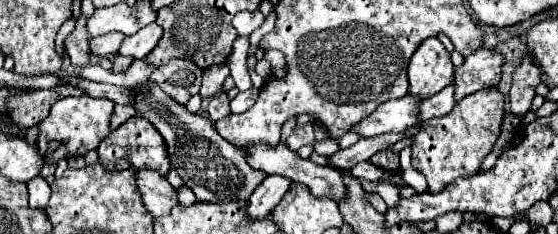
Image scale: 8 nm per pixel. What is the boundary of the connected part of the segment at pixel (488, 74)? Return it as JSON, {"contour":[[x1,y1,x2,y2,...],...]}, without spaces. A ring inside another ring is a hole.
{"contour":[[481,48,471,54,469,58,465,58,463,66,455,68,455,100,461,100,467,94,473,94,483,88,496,87,499,83,499,76,501,76,501,64,503,64,503,56,495,50]]}

